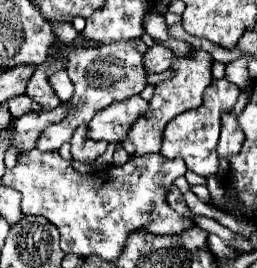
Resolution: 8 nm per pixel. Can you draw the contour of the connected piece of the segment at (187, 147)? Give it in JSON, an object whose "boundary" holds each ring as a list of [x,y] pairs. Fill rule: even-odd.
{"boundary":[[[226,78],[214,80],[212,86],[208,88],[208,92],[204,92],[204,102],[200,108],[182,112],[180,116],[176,116],[174,120],[168,122],[168,126],[164,130],[164,142],[162,142],[160,154],[166,158],[182,158],[186,162],[188,170],[196,172],[198,176],[204,176],[204,178],[216,176],[218,168],[220,168],[218,156],[216,156],[216,146],[218,146],[218,138],[220,138],[222,114],[232,112],[234,104],[238,102],[238,96],[240,96],[240,88],[236,84],[228,82]]]}

